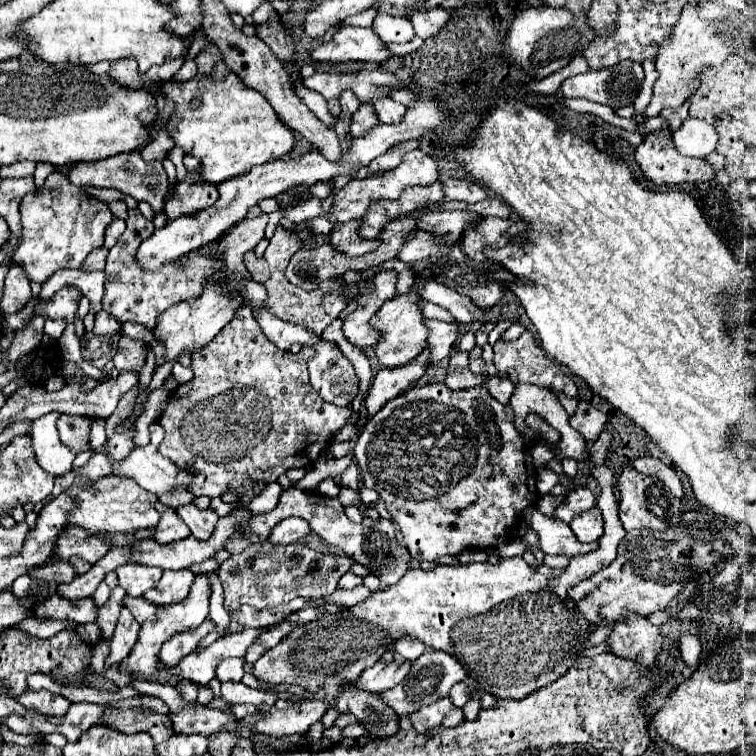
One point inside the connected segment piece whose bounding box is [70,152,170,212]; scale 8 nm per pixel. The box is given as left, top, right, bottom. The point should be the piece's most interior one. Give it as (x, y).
(147, 181)

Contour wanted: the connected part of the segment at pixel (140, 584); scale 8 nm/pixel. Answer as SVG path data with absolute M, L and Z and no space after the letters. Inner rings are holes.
M126 564L116 568L120 586L126 590L128 596L142 596L146 590L154 588L162 576L160 568L142 566L142 564Z

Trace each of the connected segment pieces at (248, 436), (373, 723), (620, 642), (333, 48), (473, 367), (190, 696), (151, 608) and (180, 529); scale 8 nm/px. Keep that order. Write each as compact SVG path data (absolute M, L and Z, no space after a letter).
M242 306L232 322L228 322L204 350L192 354L192 382L182 384L172 392L166 410L158 418L158 424L166 430L158 450L162 450L162 456L176 462L176 466L196 474L192 486L188 486L192 494L214 498L222 496L226 490L234 490L242 494L238 504L248 506L256 482L276 482L284 472L308 468L320 460L332 444L334 434L348 422L350 410L322 400L312 388L308 360L314 354L316 352L310 346L304 346L298 354L272 346L254 320L250 306Z
M340 694L332 706L340 714L354 714L372 736L388 738L400 730L398 716L378 700L378 694Z
M628 612L622 622L616 622L608 638L612 654L636 660L644 666L654 664L662 650L662 642L660 626L652 624L648 616L640 616L636 612Z
M360 26L342 28L328 44L312 52L318 62L386 62L390 56L388 46L376 38L374 28Z
M482 357L469 361L469 369L474 374L487 374L494 376L497 373L497 369L493 363L486 363Z
M182 679L177 682L176 689L187 702L197 702L198 687L189 680Z
M124 598L124 606L128 606L128 610L132 612L132 616L140 622L140 624L144 624L144 622L148 622L148 620L156 620L158 618L158 604L154 604L154 602L150 602L150 600L146 600L146 598Z
M162 502L156 504L156 510L160 512L160 522L156 526L156 542L160 544L170 544L170 542L176 542L176 540L182 540L186 536L190 536L188 532L188 526L184 524L184 520L176 514L174 508L170 506L164 506Z

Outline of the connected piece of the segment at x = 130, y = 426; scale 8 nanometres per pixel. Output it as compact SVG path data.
M132 412L128 418L124 418L120 422L120 426L124 426L124 432L118 432L118 428L114 428L114 434L104 442L102 454L106 454L114 462L120 462L136 448L134 446L134 434L136 434L134 422L136 422L136 418L138 416Z

